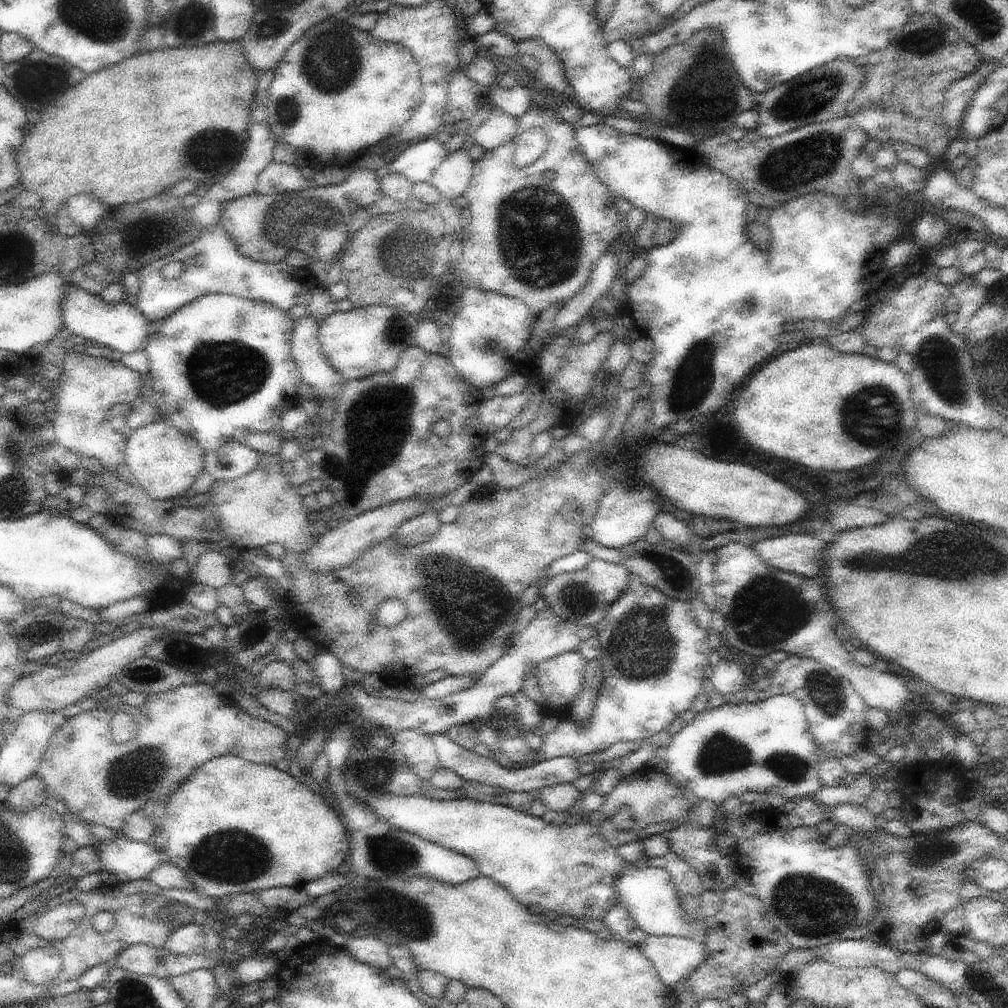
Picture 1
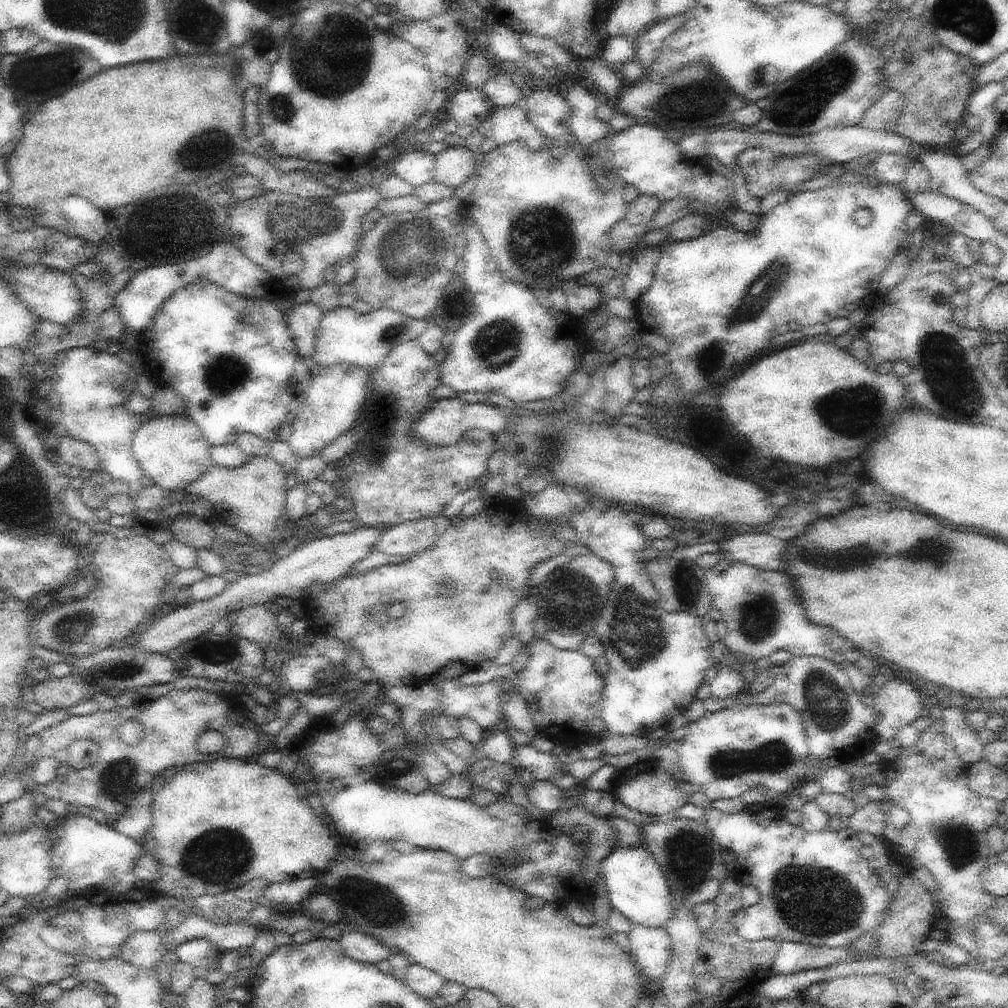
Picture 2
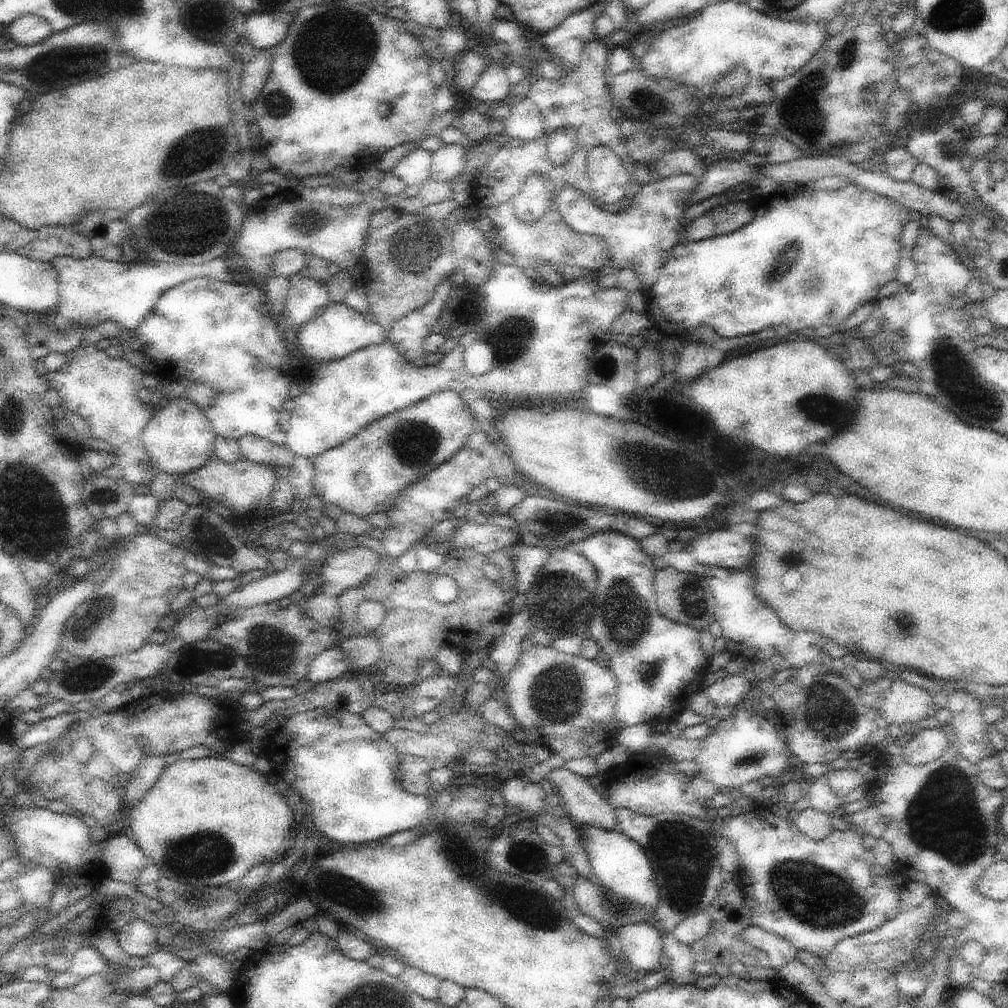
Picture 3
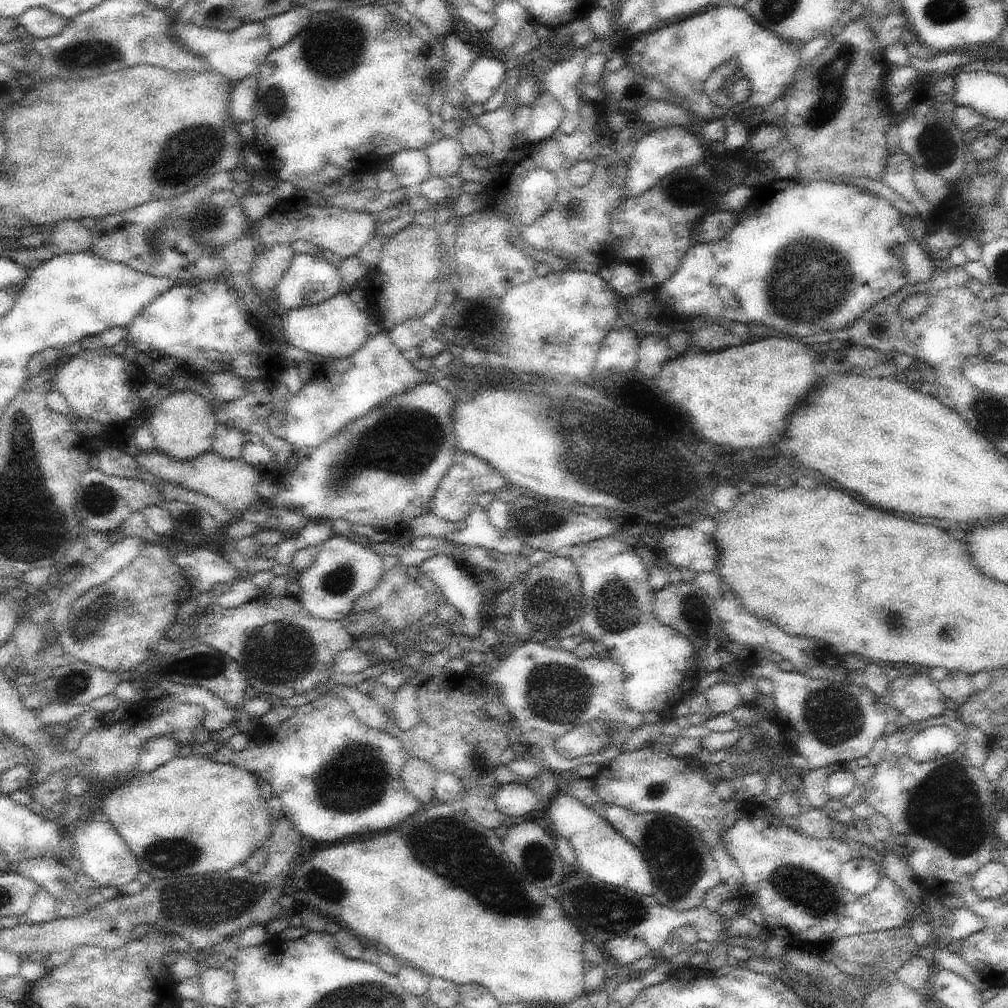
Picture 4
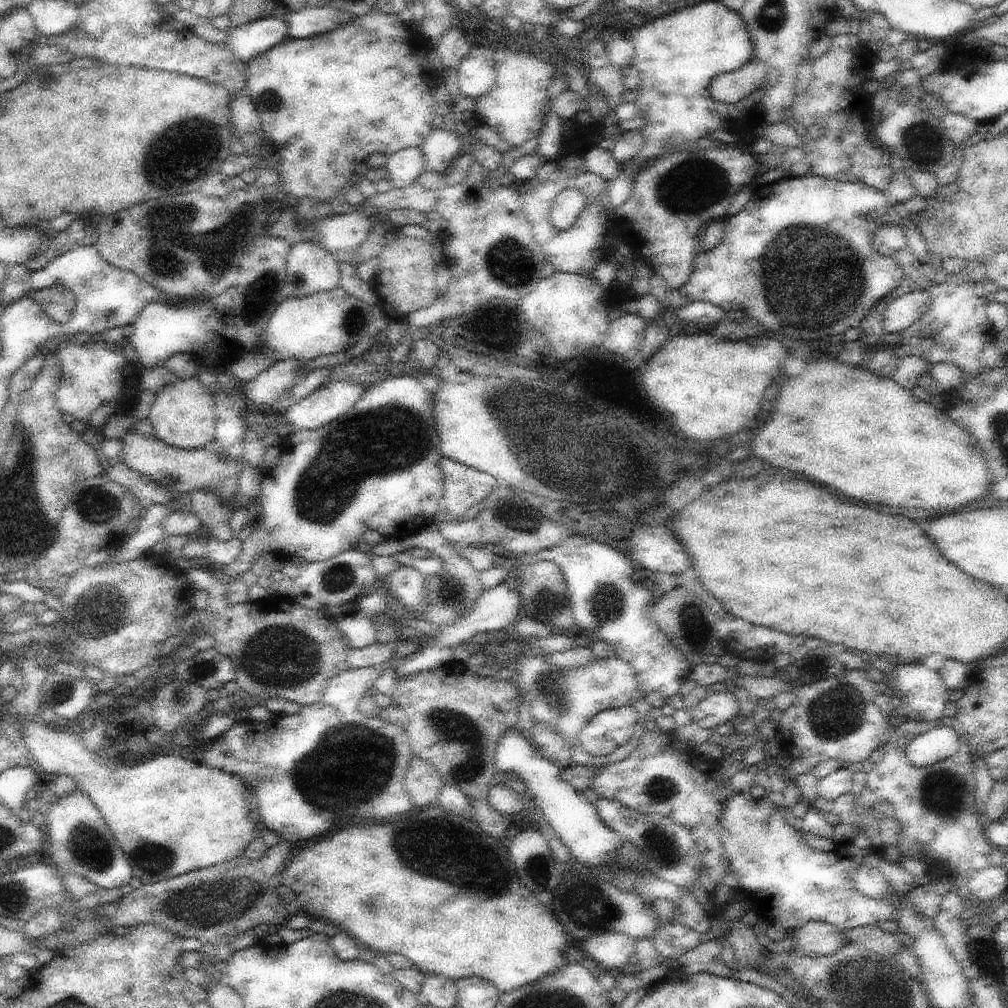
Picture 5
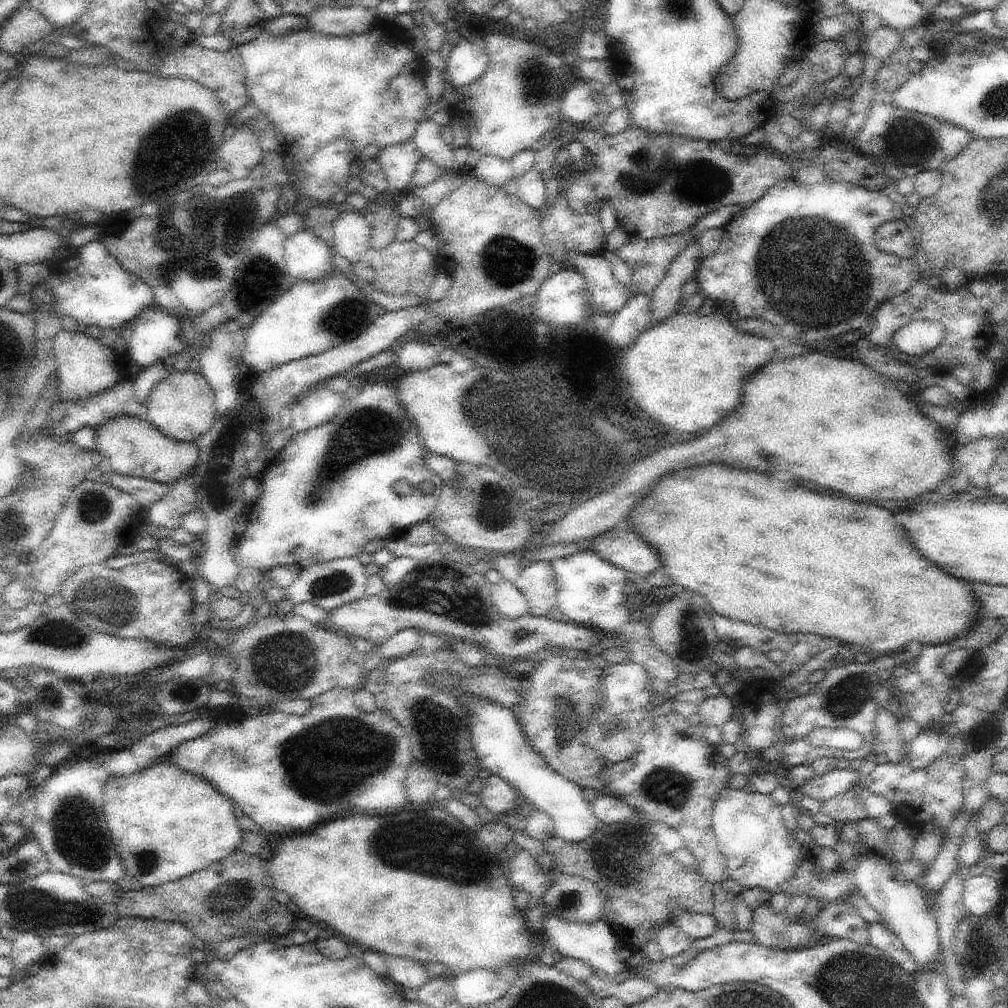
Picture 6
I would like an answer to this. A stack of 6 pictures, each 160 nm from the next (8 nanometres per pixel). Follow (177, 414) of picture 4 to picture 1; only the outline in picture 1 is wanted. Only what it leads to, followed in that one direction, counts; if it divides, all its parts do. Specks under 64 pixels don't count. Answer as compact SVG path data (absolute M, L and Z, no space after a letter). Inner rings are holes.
M162 418L127 434L126 462L129 478L152 498L176 500L185 495L201 474L205 473L206 452L187 432Z

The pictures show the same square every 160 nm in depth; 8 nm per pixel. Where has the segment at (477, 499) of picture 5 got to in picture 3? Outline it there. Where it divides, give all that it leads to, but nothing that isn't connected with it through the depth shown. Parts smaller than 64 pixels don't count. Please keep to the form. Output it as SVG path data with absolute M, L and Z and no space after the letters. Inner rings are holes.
M482 431L471 433L454 458L443 462L430 471L430 474L399 494L397 504L387 512L396 528L383 530L384 538L381 540L391 557L404 556L418 541L424 540L429 530L437 523L454 517L460 502L466 500L476 486L486 484L488 478L496 477L502 485L514 485L520 474L514 470L515 466L507 454L488 438Z

